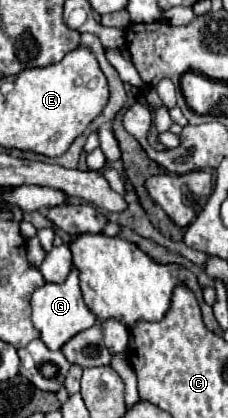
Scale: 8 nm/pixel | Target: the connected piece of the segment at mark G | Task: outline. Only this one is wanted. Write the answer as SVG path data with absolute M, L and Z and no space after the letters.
M74 267L64 283L46 283L32 293L32 323L40 331L40 339L48 349L62 349L62 345L72 339L78 331L84 331L96 323L96 317L90 313L82 299L82 291L78 285L78 269Z

